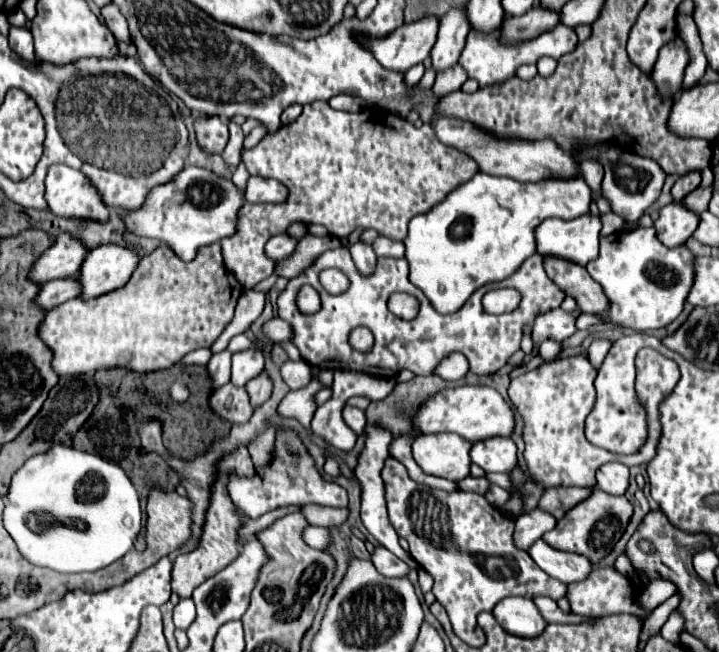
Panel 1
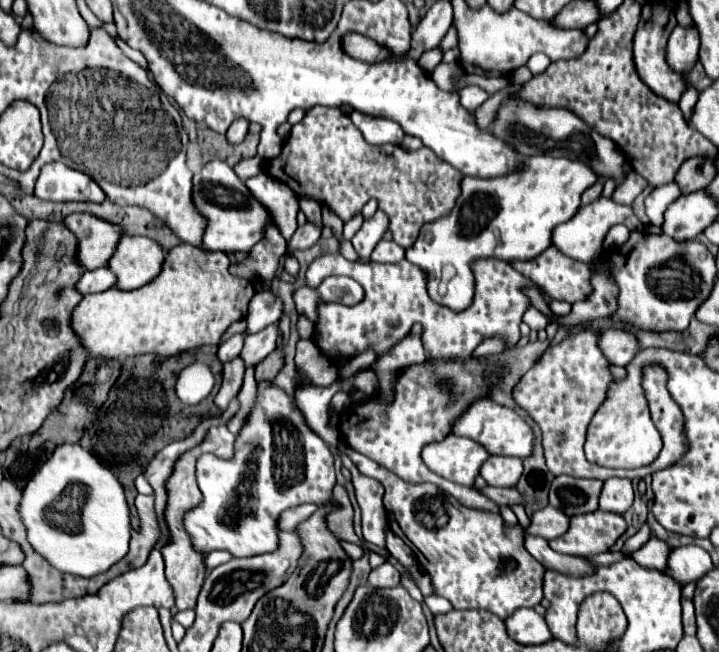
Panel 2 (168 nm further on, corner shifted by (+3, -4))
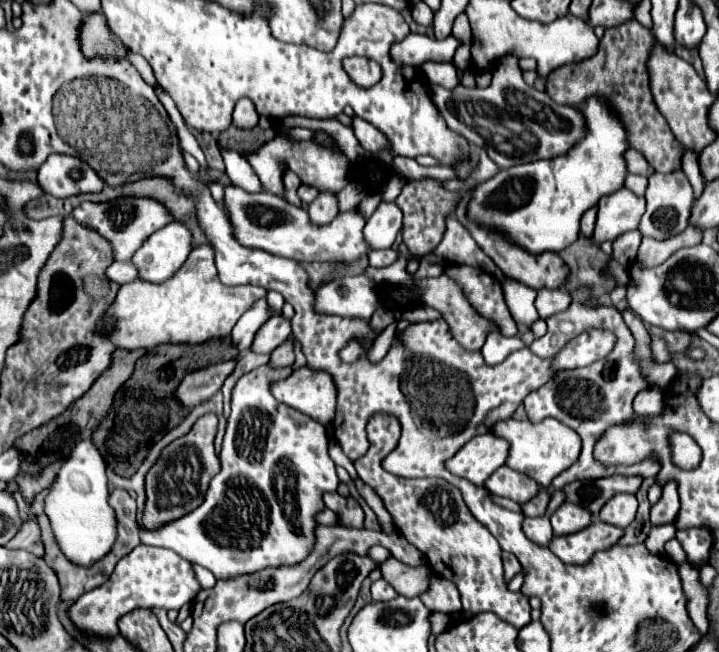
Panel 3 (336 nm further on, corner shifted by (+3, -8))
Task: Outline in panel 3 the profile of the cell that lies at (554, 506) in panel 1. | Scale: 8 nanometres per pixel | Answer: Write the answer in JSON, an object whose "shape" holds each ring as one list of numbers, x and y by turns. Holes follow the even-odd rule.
{"shape":[[605,477,589,481,573,481,563,487,565,501,587,507,587,511,597,517,601,507,617,493,635,493,641,485,641,477]]}

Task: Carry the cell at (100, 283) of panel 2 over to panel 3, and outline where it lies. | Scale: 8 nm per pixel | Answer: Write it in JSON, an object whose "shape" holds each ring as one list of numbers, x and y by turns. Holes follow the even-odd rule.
{"shape":[[115,261,115,263,111,263,111,265,107,267,105,275,107,275,109,281,123,285,123,283,131,283,133,279,137,279,137,269,133,267,131,261,125,261,125,263]]}

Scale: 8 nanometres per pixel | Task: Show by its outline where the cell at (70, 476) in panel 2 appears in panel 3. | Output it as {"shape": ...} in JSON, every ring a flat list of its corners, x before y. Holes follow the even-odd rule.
{"shape":[[81,441,65,459,49,487,43,509,61,553,73,561,73,565,91,567,113,549,117,541,117,519,109,505,107,465,91,441]]}

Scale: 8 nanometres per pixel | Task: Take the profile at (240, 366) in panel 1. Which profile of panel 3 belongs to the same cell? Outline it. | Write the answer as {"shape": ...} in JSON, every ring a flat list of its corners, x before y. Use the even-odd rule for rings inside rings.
{"shape":[[273,315,265,325,261,325,261,329,255,335,255,341,251,345,253,353,271,353,273,349,279,347,279,343,283,343,291,333,291,325,285,317,281,315]]}

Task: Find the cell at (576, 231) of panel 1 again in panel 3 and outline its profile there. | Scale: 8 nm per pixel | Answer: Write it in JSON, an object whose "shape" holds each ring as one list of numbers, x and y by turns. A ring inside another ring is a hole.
{"shape":[[625,187,601,197,591,243,601,245,605,241,615,241,619,235,637,229,637,221,641,219,643,211,645,199,637,197]]}

